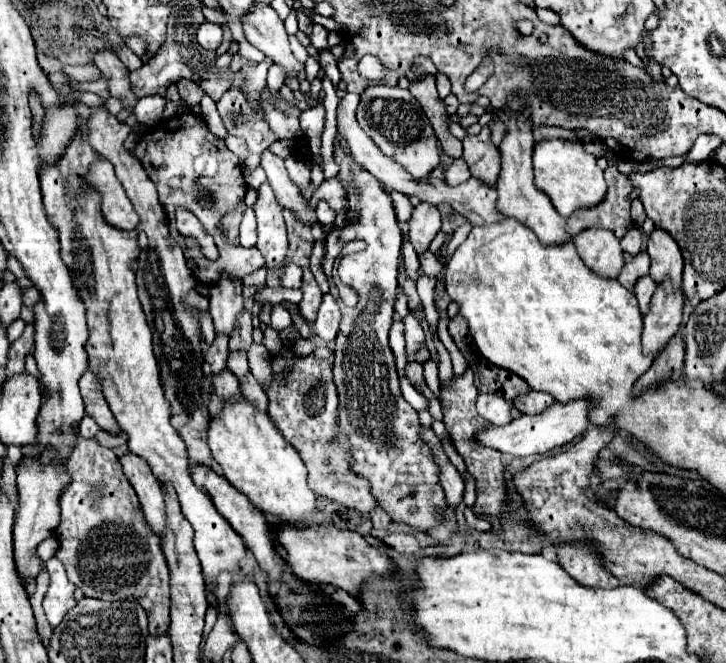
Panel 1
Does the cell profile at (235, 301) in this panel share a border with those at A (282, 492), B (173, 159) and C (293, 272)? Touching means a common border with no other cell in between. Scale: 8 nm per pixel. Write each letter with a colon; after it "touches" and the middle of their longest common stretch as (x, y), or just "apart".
A: apart
B: touches (221, 276)
C: apart

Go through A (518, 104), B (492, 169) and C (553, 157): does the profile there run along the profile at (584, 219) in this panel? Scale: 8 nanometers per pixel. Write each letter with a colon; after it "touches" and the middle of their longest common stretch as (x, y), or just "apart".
A: touches (565, 228)
B: apart
C: touches (594, 204)

